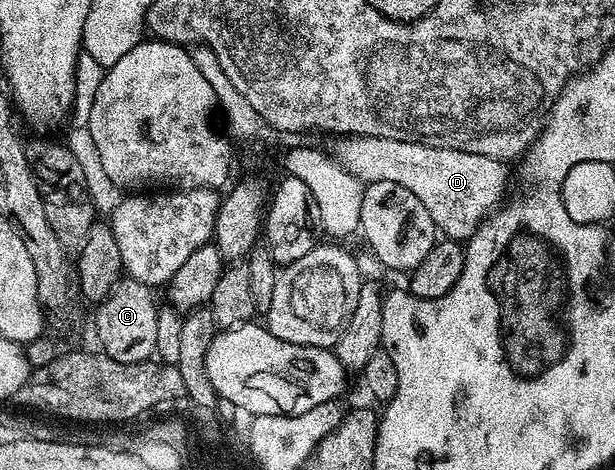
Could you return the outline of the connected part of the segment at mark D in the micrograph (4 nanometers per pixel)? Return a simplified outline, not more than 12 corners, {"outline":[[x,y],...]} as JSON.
{"outline":[[342,136],[333,161],[391,182],[447,239],[503,201],[507,163],[408,140]]}

